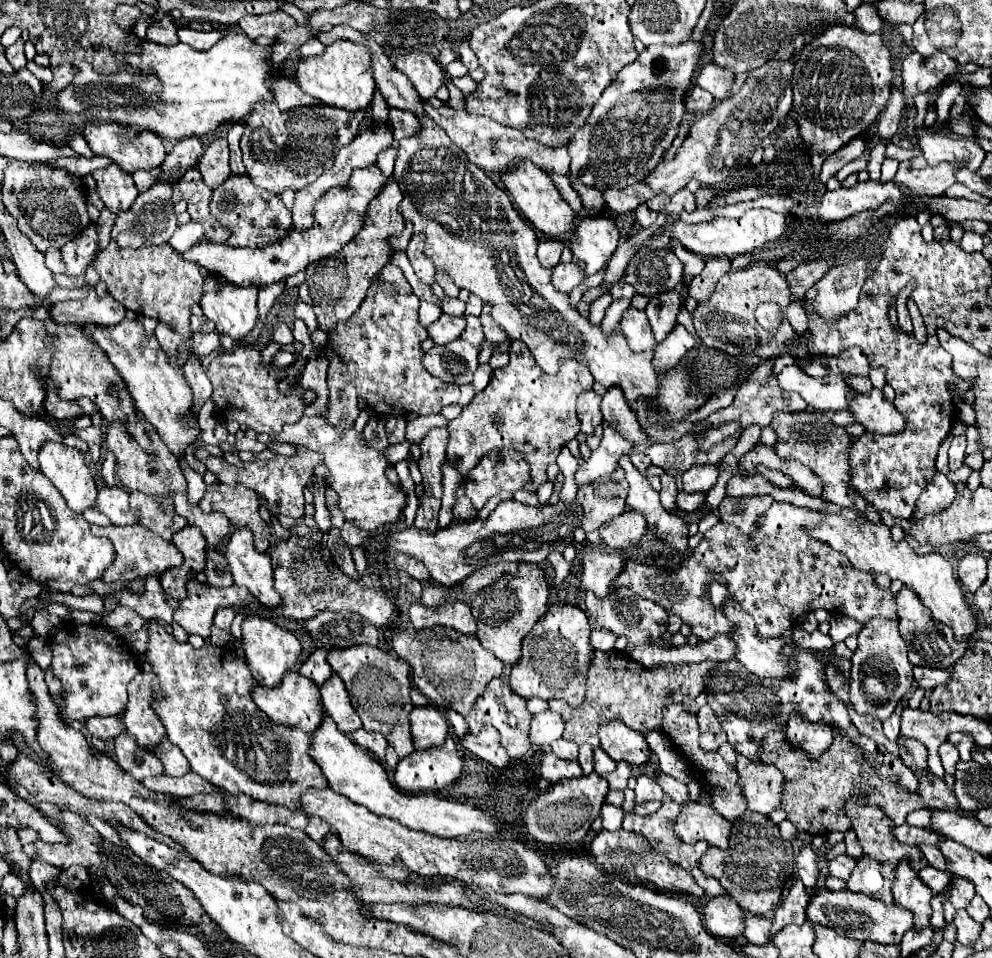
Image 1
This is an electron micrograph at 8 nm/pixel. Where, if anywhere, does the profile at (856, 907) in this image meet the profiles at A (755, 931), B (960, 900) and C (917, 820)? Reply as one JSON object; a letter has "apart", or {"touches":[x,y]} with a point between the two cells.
{"A":"apart","B":"apart","C":"apart"}

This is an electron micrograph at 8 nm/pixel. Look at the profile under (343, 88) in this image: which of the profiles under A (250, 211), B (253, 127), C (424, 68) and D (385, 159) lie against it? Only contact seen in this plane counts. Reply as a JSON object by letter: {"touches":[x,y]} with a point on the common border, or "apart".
{"A":"apart","B":{"touches":[336,107]},"C":"apart","D":"apart"}

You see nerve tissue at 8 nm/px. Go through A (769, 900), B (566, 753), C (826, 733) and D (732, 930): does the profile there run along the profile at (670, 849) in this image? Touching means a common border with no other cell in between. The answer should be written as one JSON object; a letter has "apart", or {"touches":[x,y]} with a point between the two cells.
{"A":{"touches":[710,874]},"B":"apart","C":"apart","D":{"touches":[716,896]}}

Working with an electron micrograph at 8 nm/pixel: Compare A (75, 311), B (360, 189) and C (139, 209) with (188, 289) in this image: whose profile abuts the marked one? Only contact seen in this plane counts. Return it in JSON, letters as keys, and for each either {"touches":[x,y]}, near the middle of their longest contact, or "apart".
{"A":{"touches":[117,300]},"B":{"touches":[191,261]},"C":{"touches":[139,245]}}

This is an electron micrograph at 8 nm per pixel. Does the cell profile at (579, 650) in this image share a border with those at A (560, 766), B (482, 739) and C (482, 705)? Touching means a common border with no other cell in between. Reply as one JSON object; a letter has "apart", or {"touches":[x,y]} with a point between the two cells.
{"A":"apart","B":"apart","C":{"touches":[515,691]}}

